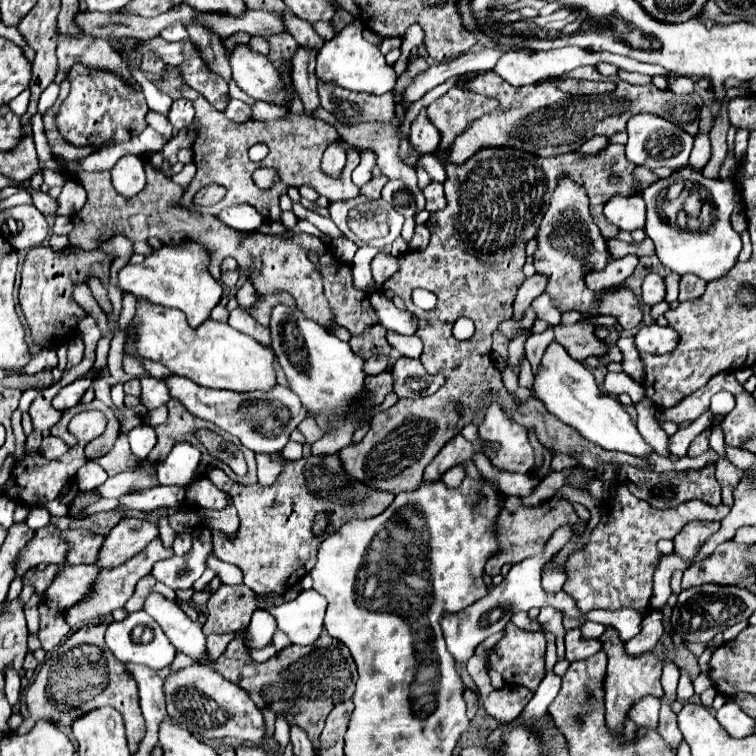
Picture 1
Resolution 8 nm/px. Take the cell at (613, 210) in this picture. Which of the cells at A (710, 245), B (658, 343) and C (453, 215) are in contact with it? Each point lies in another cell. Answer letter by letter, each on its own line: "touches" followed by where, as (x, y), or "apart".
A: touches (645, 209)
B: apart
C: touches (610, 222)

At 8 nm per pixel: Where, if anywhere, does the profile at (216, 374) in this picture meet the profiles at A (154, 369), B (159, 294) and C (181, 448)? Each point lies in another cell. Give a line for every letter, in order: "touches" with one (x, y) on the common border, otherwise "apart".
A: touches (157, 361)
B: touches (177, 309)
C: apart

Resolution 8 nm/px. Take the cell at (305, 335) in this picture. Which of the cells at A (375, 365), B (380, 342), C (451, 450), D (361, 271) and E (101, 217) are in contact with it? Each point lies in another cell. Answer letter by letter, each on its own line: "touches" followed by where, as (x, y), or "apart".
A: touches (364, 368)
B: touches (355, 352)
C: apart
D: apart
E: touches (310, 318)

